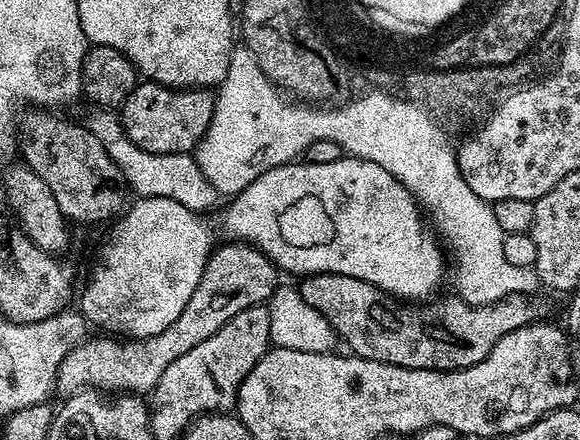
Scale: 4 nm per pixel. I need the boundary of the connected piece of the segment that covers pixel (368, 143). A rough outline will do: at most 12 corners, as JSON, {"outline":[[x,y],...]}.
{"outline":[[231,52],[195,157],[218,195],[313,141],[387,168],[473,306],[538,293],[492,205],[412,106],[290,100]]}

